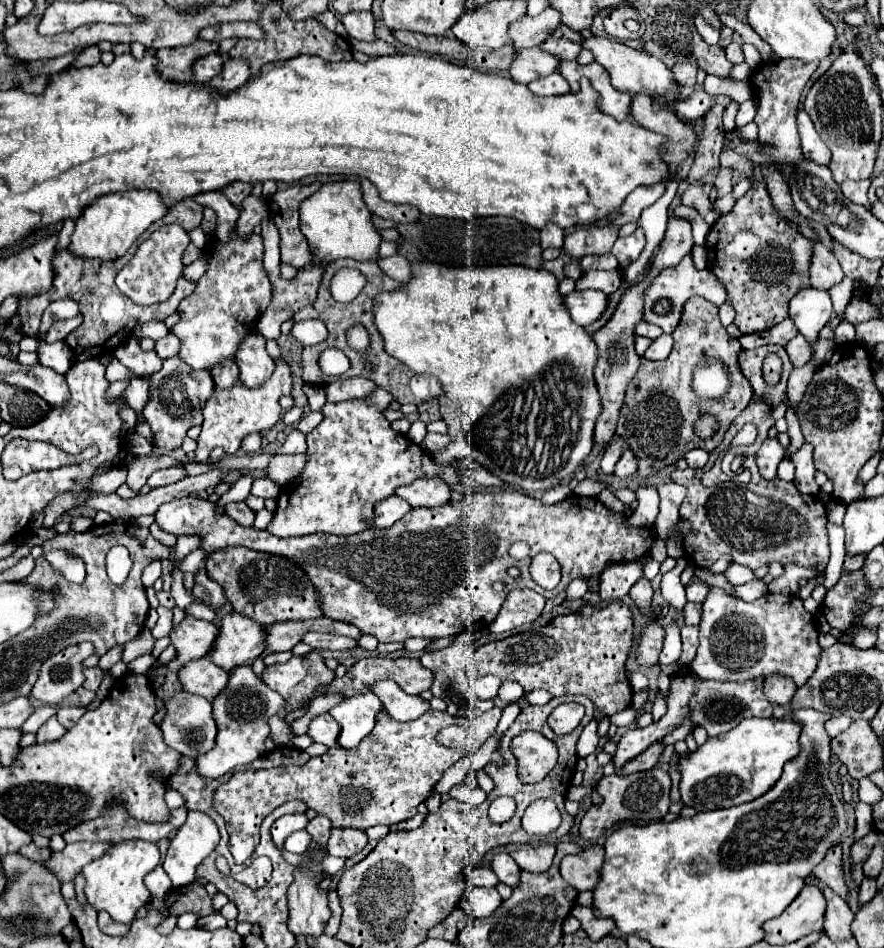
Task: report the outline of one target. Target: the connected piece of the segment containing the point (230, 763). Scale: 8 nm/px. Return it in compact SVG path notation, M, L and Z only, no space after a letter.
M242 665L230 671L228 685L224 691L212 699L214 707L214 719L218 725L216 745L208 753L196 757L196 771L202 777L218 779L226 775L230 769L248 765L260 755L264 755L264 741L270 735L268 719L284 709L284 697L276 691L272 691L254 671L250 665Z

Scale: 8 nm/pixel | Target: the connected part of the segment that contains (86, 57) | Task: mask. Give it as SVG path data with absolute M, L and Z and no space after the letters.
M88 47L84 49L78 59L74 61L74 67L84 67L84 65L94 65L100 61L100 49L98 47Z

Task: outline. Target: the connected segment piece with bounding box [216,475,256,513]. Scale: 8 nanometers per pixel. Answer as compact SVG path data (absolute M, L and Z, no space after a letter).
M242 475L242 477L232 485L232 489L230 489L228 493L224 493L224 495L220 497L220 501L216 502L217 511L219 513L224 512L224 505L230 503L230 501L244 501L246 495L250 495L250 487L252 487L254 481L256 481L256 477L252 477L252 475Z

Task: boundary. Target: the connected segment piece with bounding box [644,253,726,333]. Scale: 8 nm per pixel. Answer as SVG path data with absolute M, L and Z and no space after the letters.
M688 253L678 265L666 267L664 271L660 271L660 275L652 279L650 287L644 291L644 321L658 325L664 333L672 333L680 323L684 303L694 295L700 295L718 307L726 301L724 285L716 279L716 275L712 275L712 271L708 269L698 271L692 263L692 253Z

